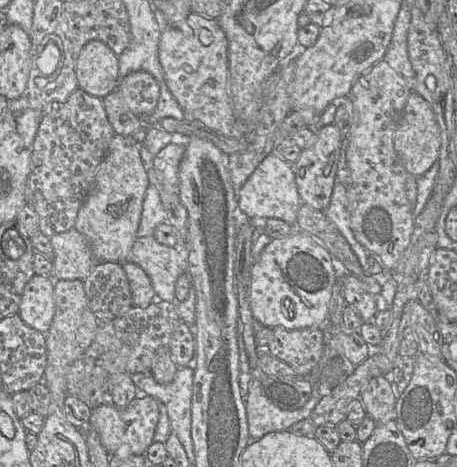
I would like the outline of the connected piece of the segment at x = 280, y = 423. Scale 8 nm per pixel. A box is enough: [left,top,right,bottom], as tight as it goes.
[245,380,321,440]

